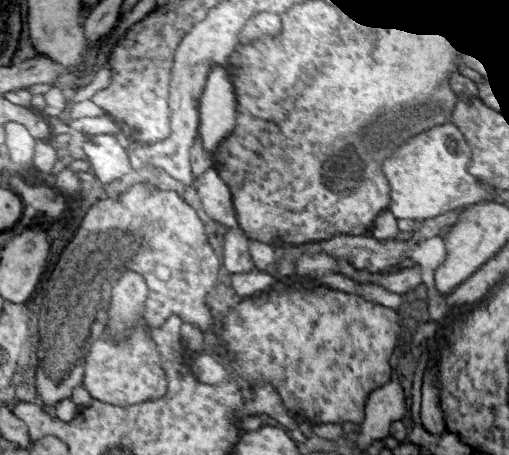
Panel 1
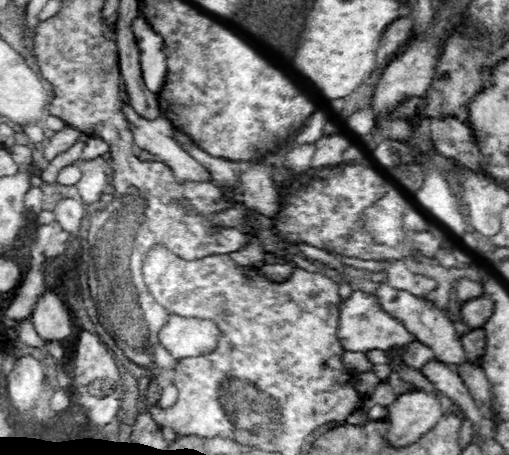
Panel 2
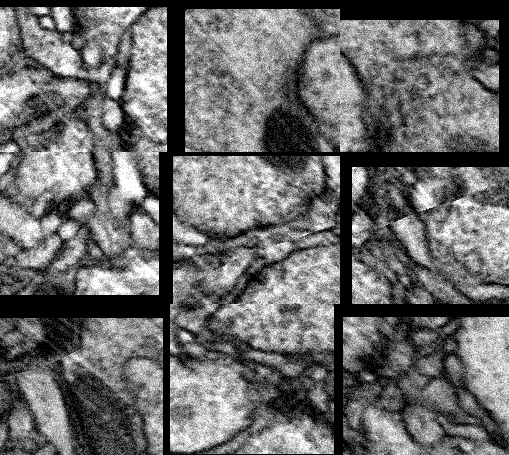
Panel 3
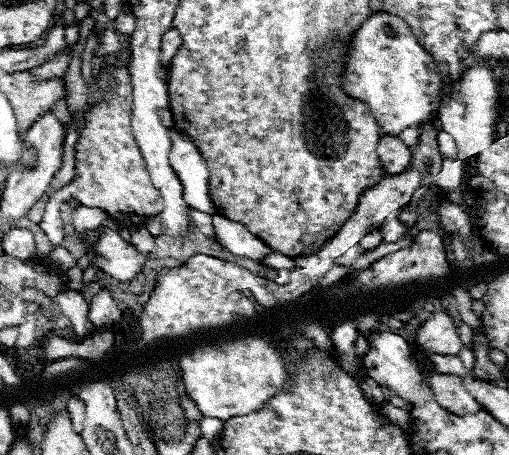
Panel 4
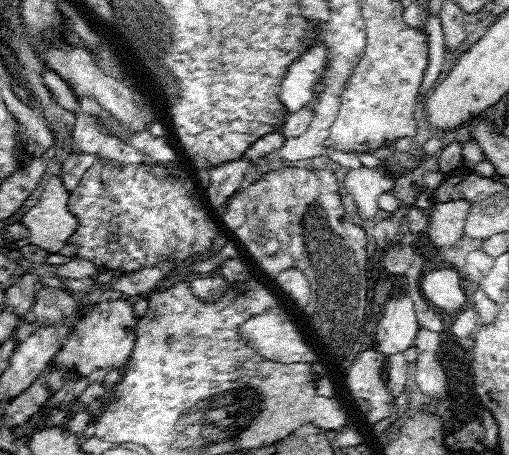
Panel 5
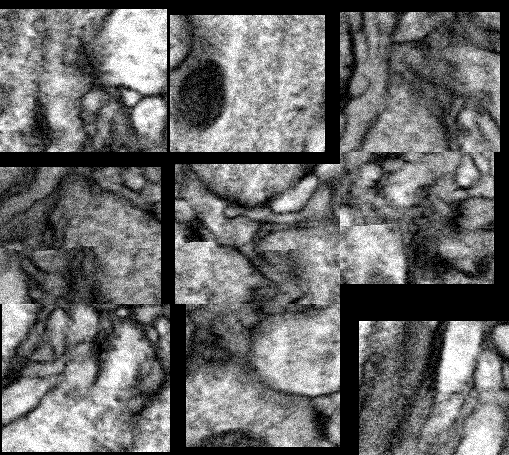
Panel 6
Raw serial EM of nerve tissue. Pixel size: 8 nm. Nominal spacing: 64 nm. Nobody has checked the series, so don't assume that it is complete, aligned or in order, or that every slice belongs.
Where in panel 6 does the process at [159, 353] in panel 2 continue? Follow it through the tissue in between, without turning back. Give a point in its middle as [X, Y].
[323, 404]

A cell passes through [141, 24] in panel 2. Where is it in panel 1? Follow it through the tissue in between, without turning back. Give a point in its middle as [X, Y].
[217, 111]

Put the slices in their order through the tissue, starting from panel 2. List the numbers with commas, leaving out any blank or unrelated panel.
2, 5, 1, 4, 6, 3

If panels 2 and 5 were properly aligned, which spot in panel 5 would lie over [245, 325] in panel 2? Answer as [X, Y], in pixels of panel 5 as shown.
[235, 339]

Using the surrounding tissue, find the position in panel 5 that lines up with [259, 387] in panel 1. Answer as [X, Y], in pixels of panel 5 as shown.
[156, 277]

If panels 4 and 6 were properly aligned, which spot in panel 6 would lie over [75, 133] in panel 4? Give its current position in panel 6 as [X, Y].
[446, 115]

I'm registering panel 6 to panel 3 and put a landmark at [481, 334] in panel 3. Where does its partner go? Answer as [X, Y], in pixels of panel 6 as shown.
[1, 277]

